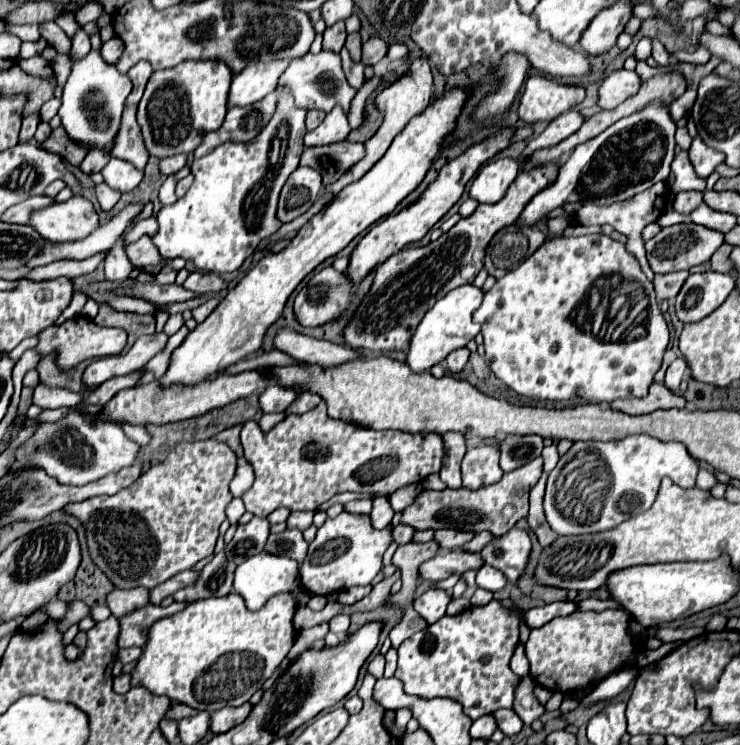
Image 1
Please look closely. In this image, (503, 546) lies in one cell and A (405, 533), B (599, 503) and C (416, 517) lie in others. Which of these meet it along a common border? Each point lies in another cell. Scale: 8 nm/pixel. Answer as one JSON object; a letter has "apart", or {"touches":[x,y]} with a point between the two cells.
{"A":"apart","B":"apart","C":{"touches":[506,532]}}

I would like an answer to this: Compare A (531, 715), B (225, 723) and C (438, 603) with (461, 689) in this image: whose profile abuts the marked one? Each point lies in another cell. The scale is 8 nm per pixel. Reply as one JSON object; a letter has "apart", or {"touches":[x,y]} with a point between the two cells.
{"A":{"touches":[515,692]},"B":"apart","C":{"touches":[438,620]}}

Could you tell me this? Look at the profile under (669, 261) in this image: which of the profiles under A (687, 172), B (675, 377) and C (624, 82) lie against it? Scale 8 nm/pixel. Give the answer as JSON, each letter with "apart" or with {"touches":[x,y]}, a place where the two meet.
{"A":"apart","B":"apart","C":"apart"}

